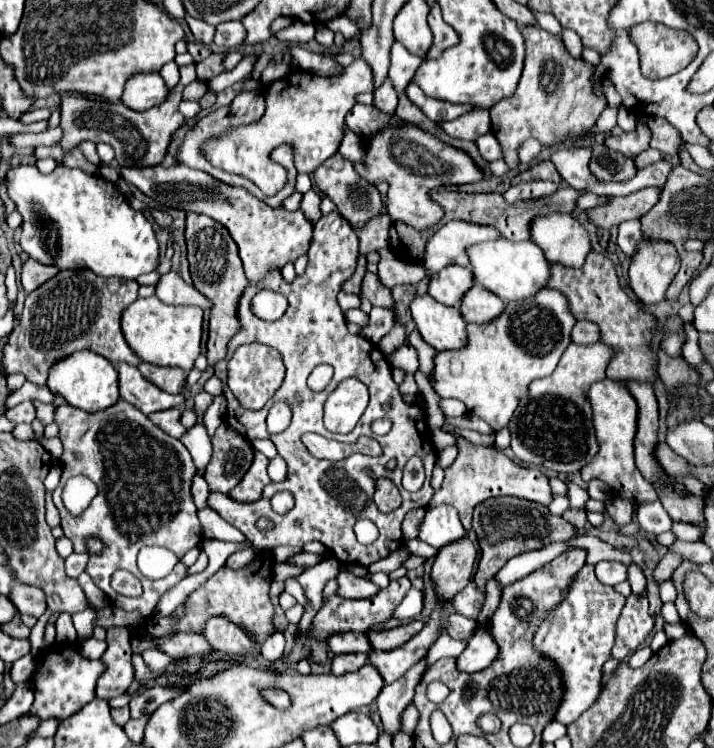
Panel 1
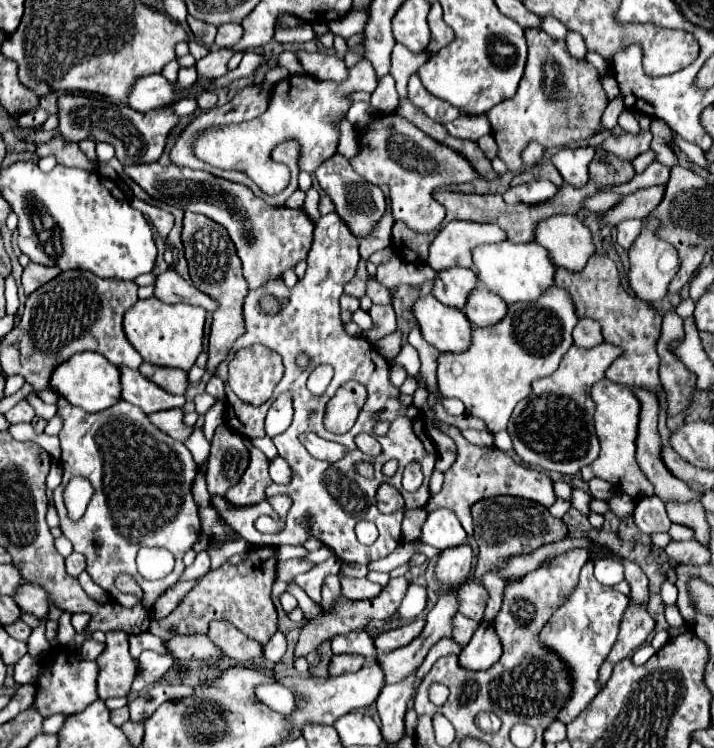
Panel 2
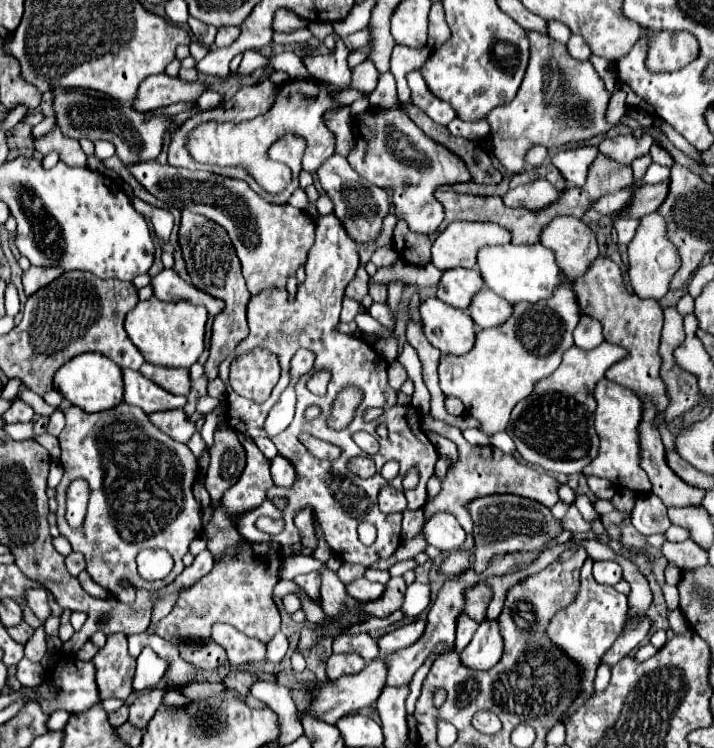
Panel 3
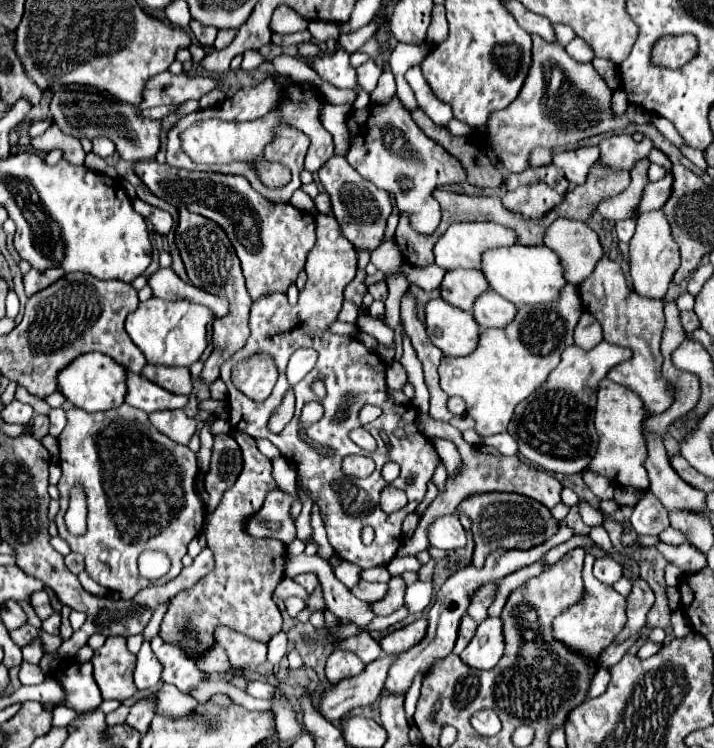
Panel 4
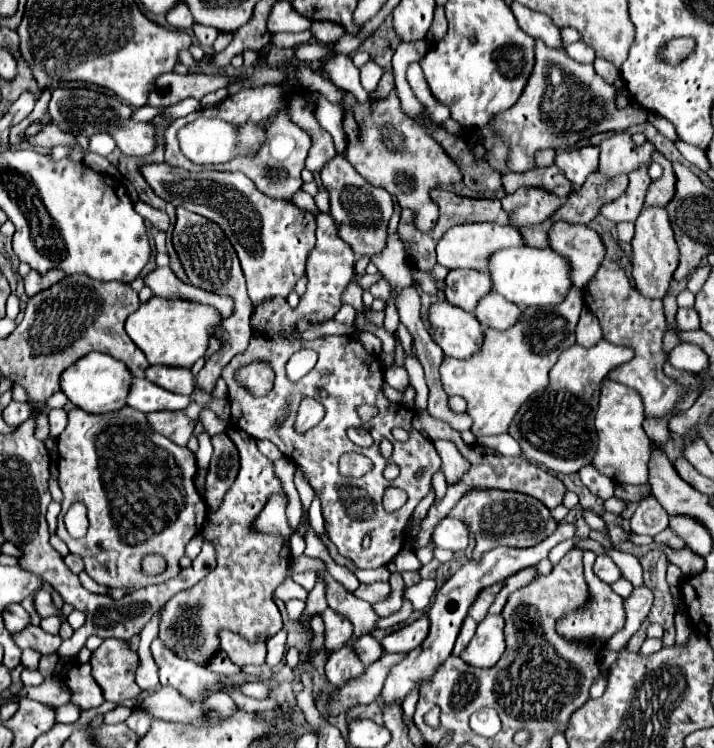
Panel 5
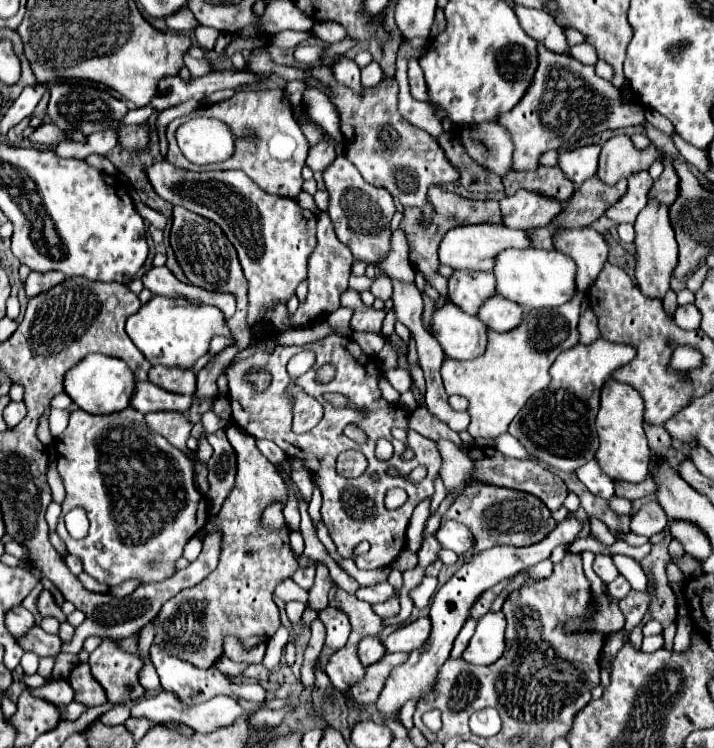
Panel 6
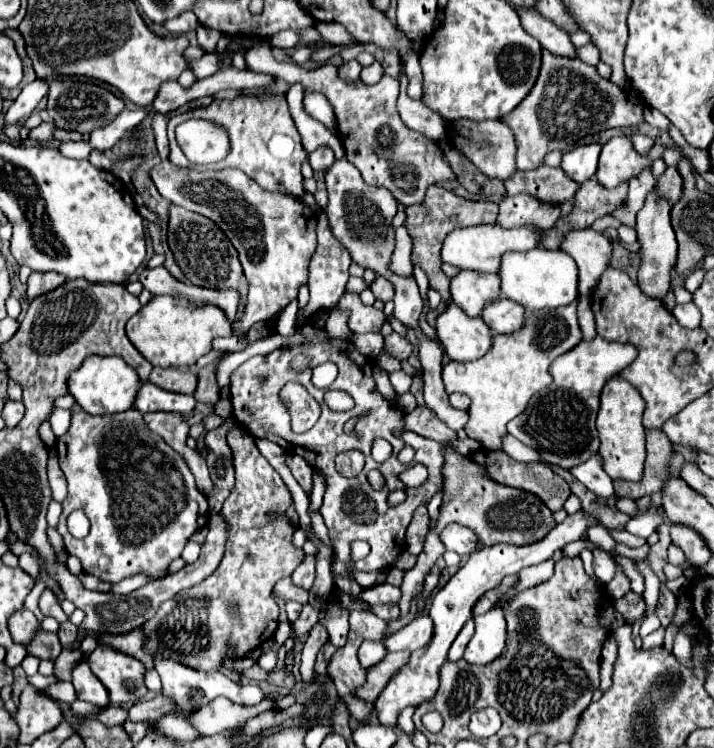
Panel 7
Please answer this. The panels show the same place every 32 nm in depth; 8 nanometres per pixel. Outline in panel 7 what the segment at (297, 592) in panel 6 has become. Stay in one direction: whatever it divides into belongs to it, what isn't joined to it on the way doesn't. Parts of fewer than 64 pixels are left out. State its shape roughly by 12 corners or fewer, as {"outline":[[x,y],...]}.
{"outline":[[290,578],[274,586],[278,598],[308,604],[308,592],[296,588]]}

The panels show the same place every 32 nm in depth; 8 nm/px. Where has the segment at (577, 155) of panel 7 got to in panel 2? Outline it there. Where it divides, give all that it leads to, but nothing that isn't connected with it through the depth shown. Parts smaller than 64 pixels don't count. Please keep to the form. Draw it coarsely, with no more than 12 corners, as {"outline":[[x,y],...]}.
{"outline":[[562,148],[552,164],[564,182],[584,188],[594,148]]}

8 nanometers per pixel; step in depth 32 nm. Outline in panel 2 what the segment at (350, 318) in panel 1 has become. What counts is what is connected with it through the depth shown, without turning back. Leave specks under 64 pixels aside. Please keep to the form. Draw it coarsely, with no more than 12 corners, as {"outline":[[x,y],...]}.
{"outline":[[358,309],[352,315],[362,331],[368,331],[374,327],[369,313]]}

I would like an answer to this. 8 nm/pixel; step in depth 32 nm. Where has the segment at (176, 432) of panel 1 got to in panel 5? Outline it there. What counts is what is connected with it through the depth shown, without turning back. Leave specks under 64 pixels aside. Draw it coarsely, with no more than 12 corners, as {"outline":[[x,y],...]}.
{"outline":[[180,412],[148,413],[150,426],[186,446],[196,422]]}

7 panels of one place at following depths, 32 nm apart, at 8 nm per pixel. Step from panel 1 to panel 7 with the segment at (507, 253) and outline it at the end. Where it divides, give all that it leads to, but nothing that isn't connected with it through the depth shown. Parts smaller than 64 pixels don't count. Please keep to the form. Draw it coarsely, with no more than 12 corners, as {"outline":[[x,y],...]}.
{"outline":[[562,250],[504,252],[502,296],[526,310],[578,296],[578,266]]}

